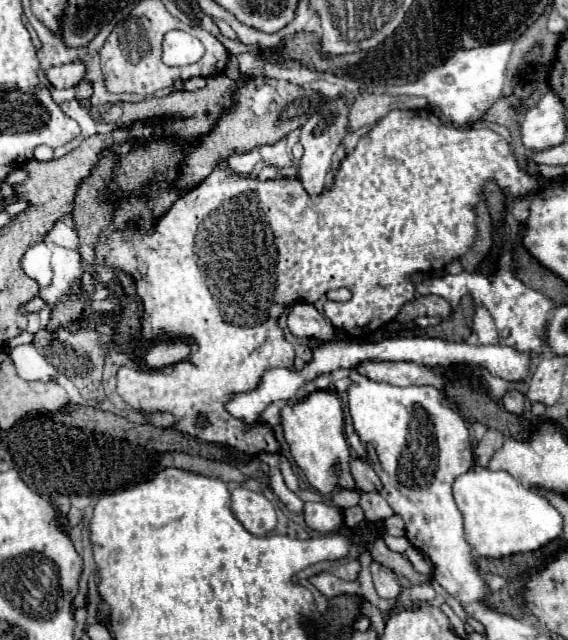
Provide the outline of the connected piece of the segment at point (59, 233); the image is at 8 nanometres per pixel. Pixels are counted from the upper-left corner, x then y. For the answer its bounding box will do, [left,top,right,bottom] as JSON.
[44,217,80,249]

